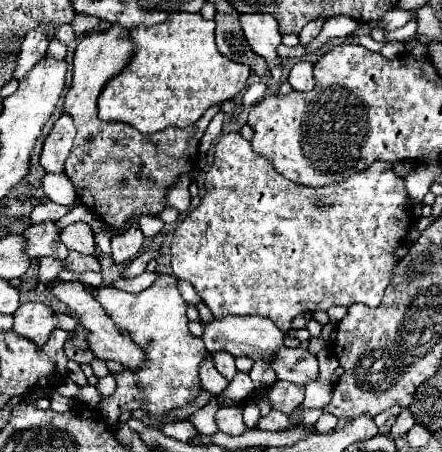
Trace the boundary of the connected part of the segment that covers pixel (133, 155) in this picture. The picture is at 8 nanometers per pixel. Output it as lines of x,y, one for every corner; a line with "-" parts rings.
111,25
107,31
93,31
85,37
81,37
77,49
75,49
75,59
73,59
73,85
65,95
63,109
65,113
73,119
77,127
77,137
73,141
71,155
65,163
65,175
71,179
77,199
93,211
103,223
107,223
113,231
119,231
129,219
141,217
141,215
158,215
165,207
164,201
167,189
175,185
175,181
191,173
199,155
199,139
203,137
209,121
215,117
219,111
219,105
213,105
203,113
203,117
185,129
177,127
167,127
159,133
153,135
143,135
137,129
131,129
131,125
123,123
103,123
97,117
97,97
101,95
105,84
119,72
121,72
127,63
133,57
133,41
129,35
129,29
123,29
121,25

